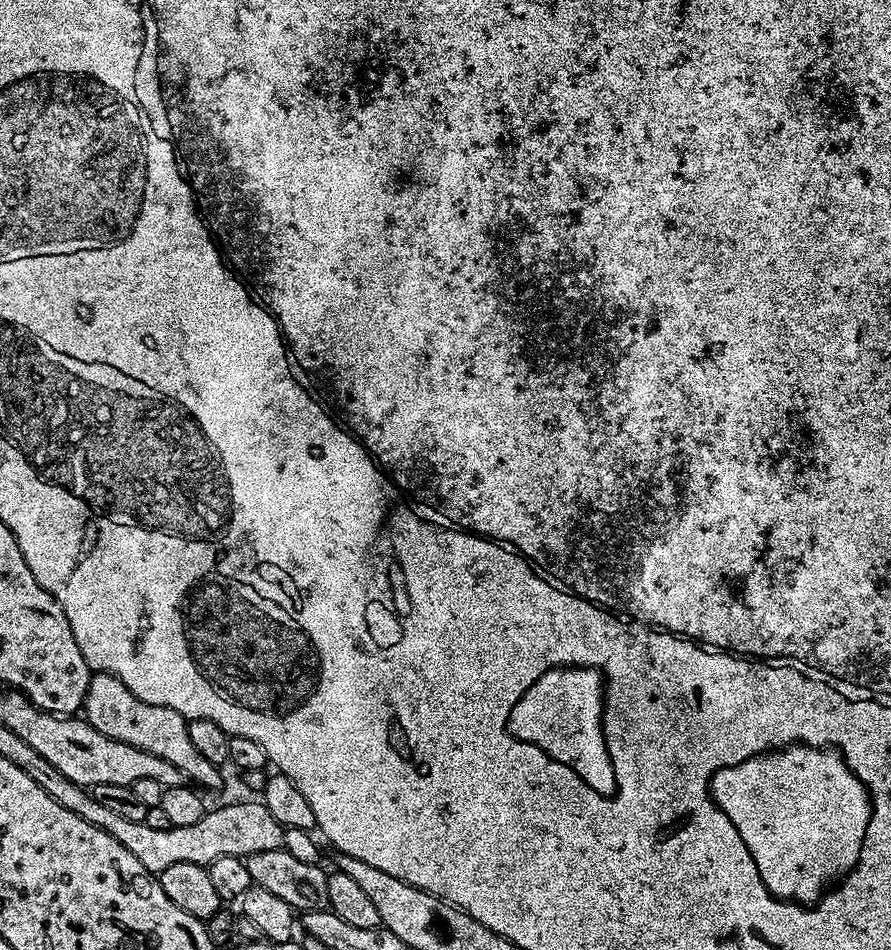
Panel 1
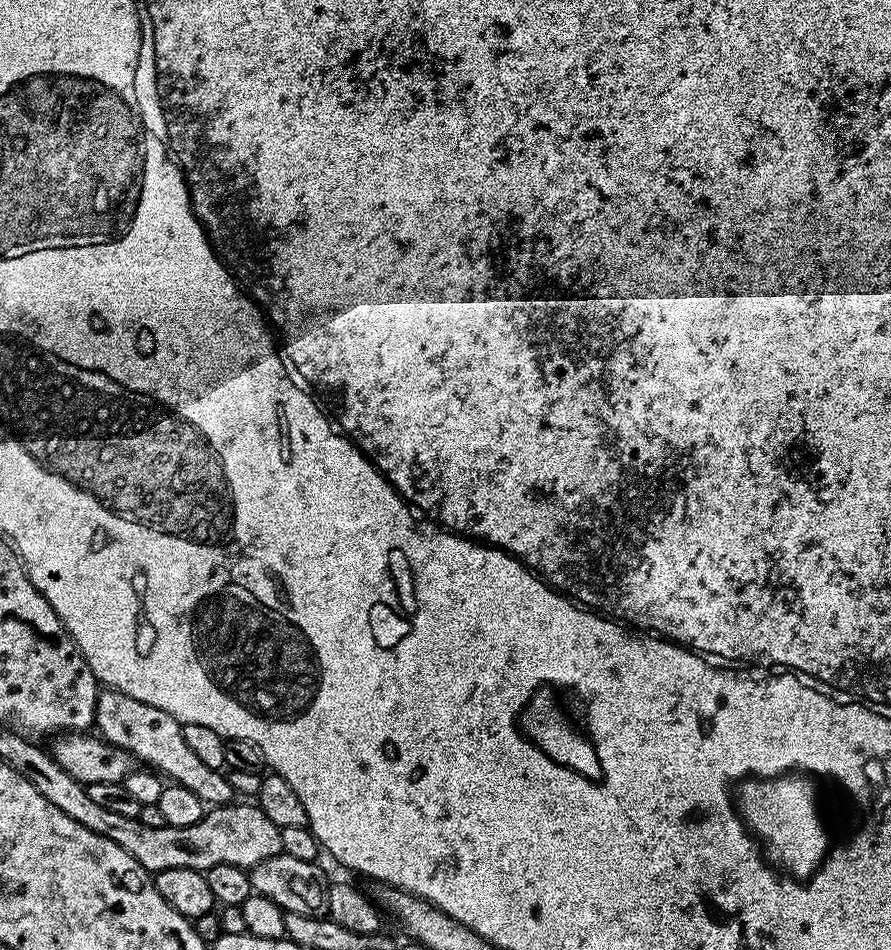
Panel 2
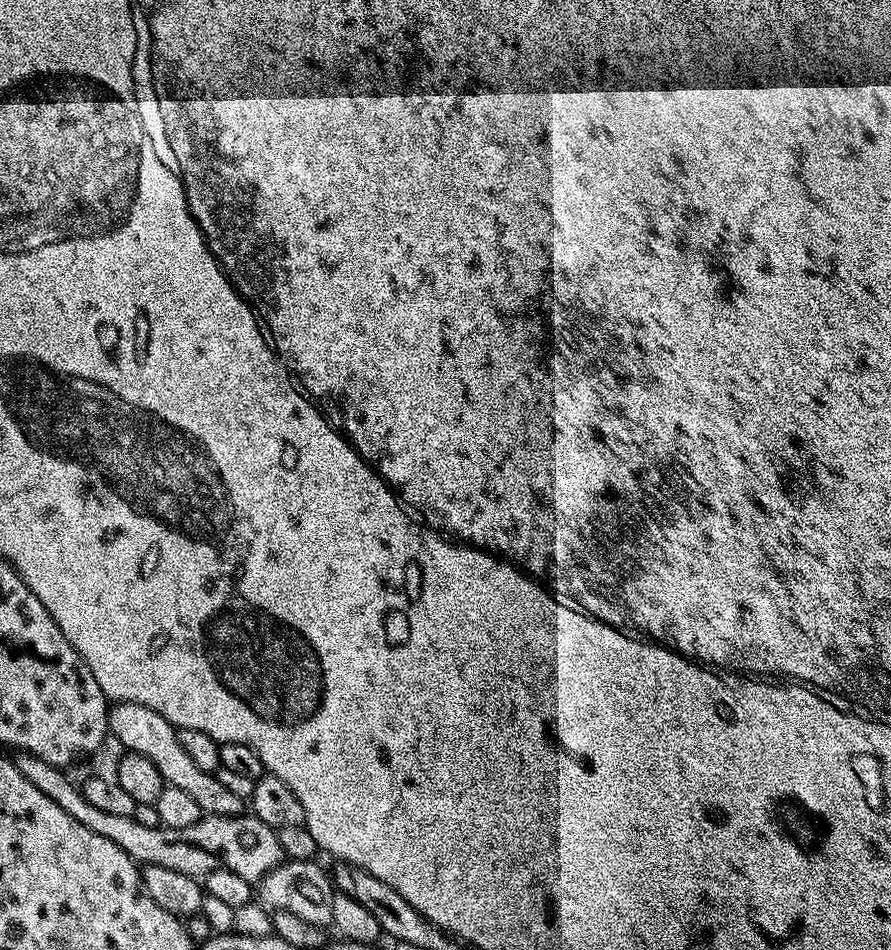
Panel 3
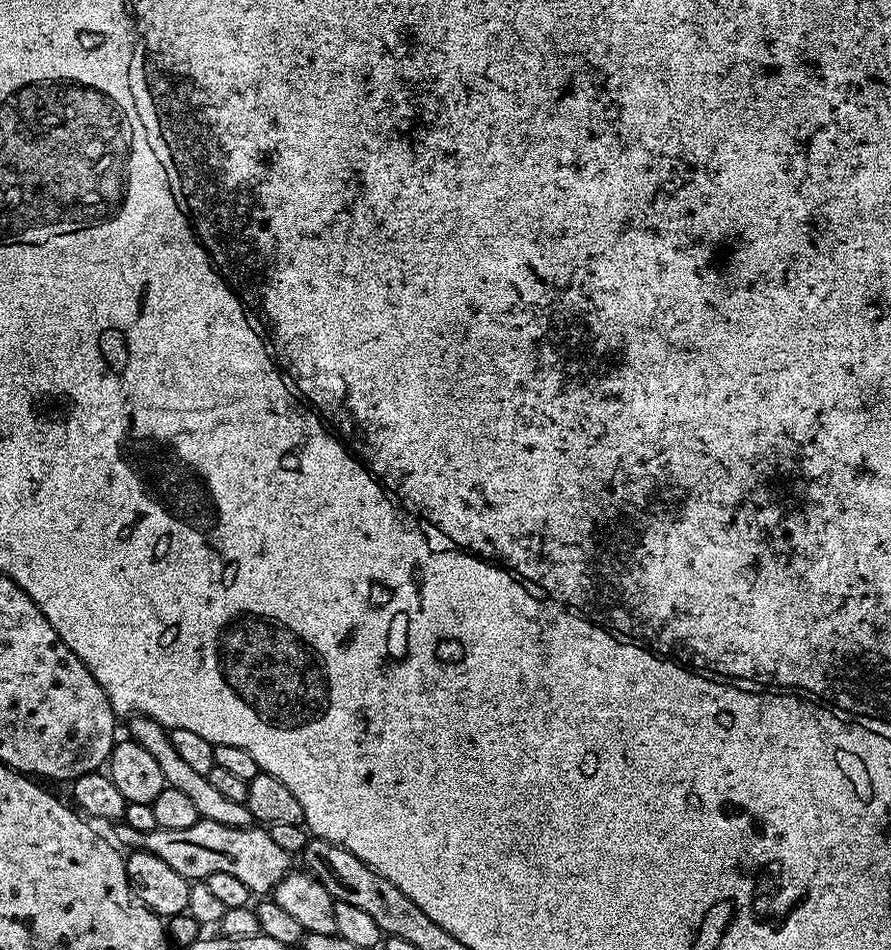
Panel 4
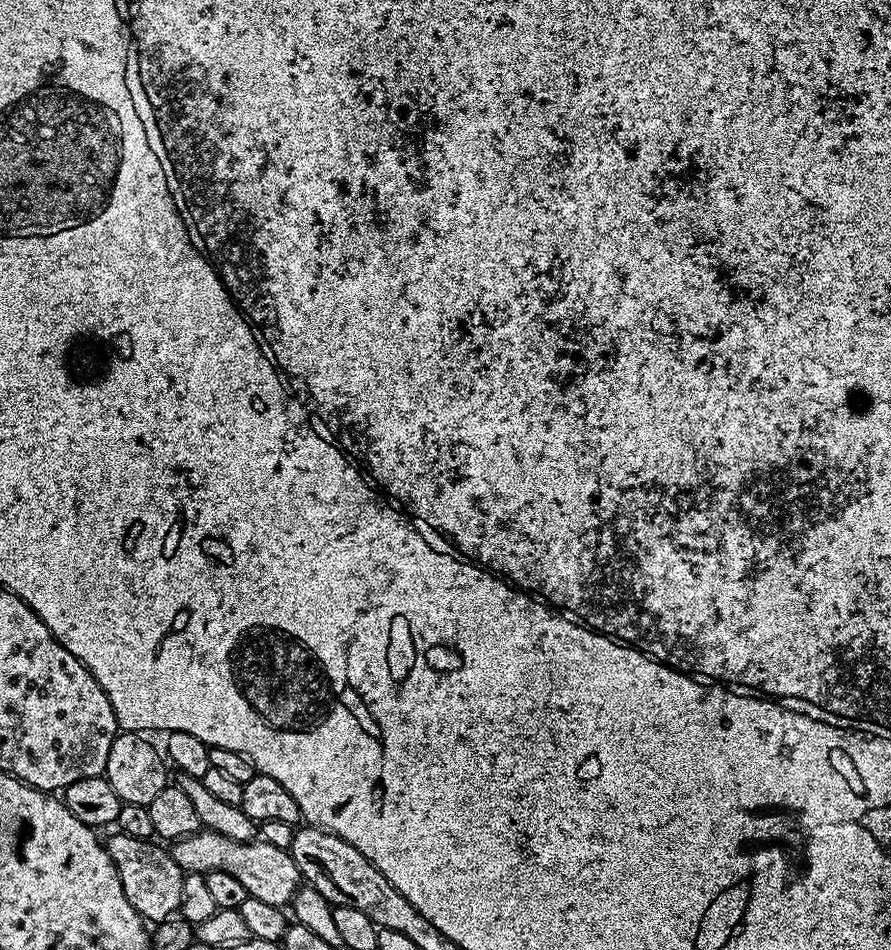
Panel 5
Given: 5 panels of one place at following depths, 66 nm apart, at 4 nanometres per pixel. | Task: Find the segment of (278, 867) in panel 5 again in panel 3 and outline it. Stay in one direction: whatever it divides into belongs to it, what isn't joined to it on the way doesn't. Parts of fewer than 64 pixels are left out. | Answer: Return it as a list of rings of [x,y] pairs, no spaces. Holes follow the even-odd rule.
[[[16,752],[14,763],[18,774],[30,782],[50,802],[58,802],[70,818],[82,822],[86,830],[94,830],[94,834],[102,834],[102,838],[110,838],[114,846],[136,861],[137,865],[153,864],[166,866],[166,870],[178,870],[178,874],[186,874],[202,878],[210,870],[225,868],[234,870],[234,874],[253,882],[259,882],[268,871],[274,870],[279,864],[285,862],[286,857],[282,846],[279,844],[277,829],[266,826],[258,817],[245,814],[243,816],[209,816],[201,815],[194,826],[181,828],[165,828],[163,826],[142,826],[132,816],[126,814],[106,814],[98,810],[91,802],[80,793],[79,787],[67,775],[63,768],[55,768],[50,762],[42,762],[42,758],[34,758],[29,752]]]

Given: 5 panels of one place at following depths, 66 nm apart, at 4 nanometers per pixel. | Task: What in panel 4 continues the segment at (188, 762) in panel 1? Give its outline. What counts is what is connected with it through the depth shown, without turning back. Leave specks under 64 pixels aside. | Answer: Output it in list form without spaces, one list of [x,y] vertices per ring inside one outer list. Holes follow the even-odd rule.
[[[149,716],[131,717],[127,724],[127,735],[145,747],[154,756],[154,760],[158,762],[164,775],[165,785],[174,790],[182,790],[182,794],[187,794],[193,800],[195,808],[198,809],[201,820],[222,822],[222,826],[234,826],[235,828],[253,827],[254,821],[247,803],[234,802],[233,799],[226,798],[221,791],[215,789],[213,783],[208,781],[207,776],[195,773],[193,767],[171,745],[169,729],[156,720],[152,720]]]

